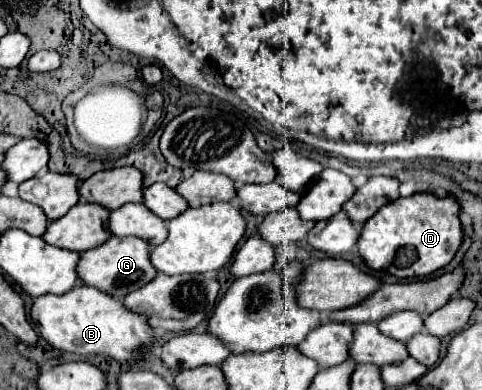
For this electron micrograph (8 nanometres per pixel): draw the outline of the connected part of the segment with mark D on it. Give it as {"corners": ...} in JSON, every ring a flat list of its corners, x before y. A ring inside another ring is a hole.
{"corners":[[414,193,384,205,362,227,358,249,372,269,388,271,400,279,430,275,448,265,464,241,460,221,460,203,454,195,438,197,434,193]]}

